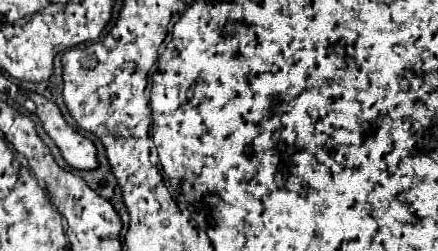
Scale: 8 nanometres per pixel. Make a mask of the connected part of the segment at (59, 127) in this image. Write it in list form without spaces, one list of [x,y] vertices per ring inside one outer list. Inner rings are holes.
[[[31,93],[24,107],[42,120],[46,134],[60,148],[62,158],[76,170],[94,170],[98,166],[96,146],[80,136],[68,122],[62,118],[58,106],[42,95]]]

